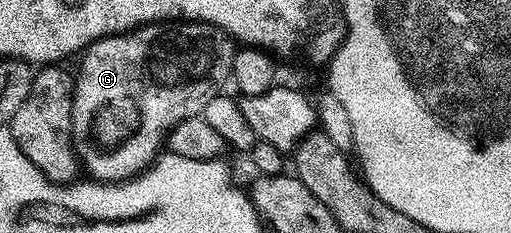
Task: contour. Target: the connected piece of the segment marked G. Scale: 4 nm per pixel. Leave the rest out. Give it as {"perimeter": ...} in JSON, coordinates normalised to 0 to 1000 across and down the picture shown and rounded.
{"perimeter":[[[342,86],[282,103],[260,137],[233,137],[229,155],[200,155],[159,236],[160,300],[145,352],[141,532],[145,618],[159,700],[192,781],[229,781],[268,755],[292,721],[321,618],[321,571],[354,515],[393,498],[399,455],[415,438],[452,339],[460,176],[421,103],[391,86]]]}

